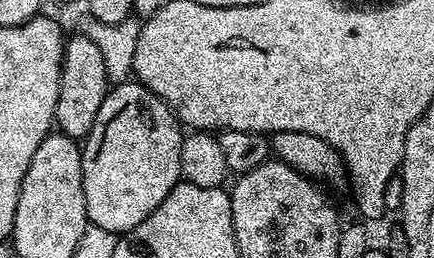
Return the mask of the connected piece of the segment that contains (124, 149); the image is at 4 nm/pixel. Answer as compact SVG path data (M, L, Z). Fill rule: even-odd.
M136 79L114 84L95 115L91 131L81 145L81 174L83 195L87 203L89 224L118 235L131 231L167 199L167 195L182 180L181 143L183 126L163 99L159 99L146 85Z

